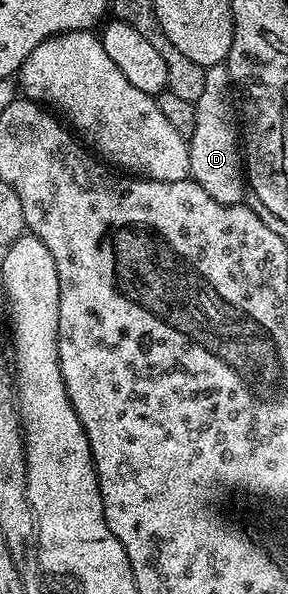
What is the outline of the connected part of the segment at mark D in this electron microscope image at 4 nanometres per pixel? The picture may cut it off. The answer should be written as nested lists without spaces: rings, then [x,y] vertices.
[[[225,64],[208,67],[205,71],[205,75],[207,76],[207,81],[205,81],[203,92],[199,95],[199,100],[195,103],[195,132],[189,142],[189,173],[192,181],[197,182],[199,184],[199,188],[203,188],[203,192],[207,192],[207,196],[211,196],[211,200],[215,200],[224,206],[235,206],[238,205],[242,199],[244,199],[247,193],[247,175],[243,169],[243,146],[239,141],[239,122],[237,126],[237,110],[233,107],[233,94],[235,95],[233,77],[229,74],[228,65]]]

